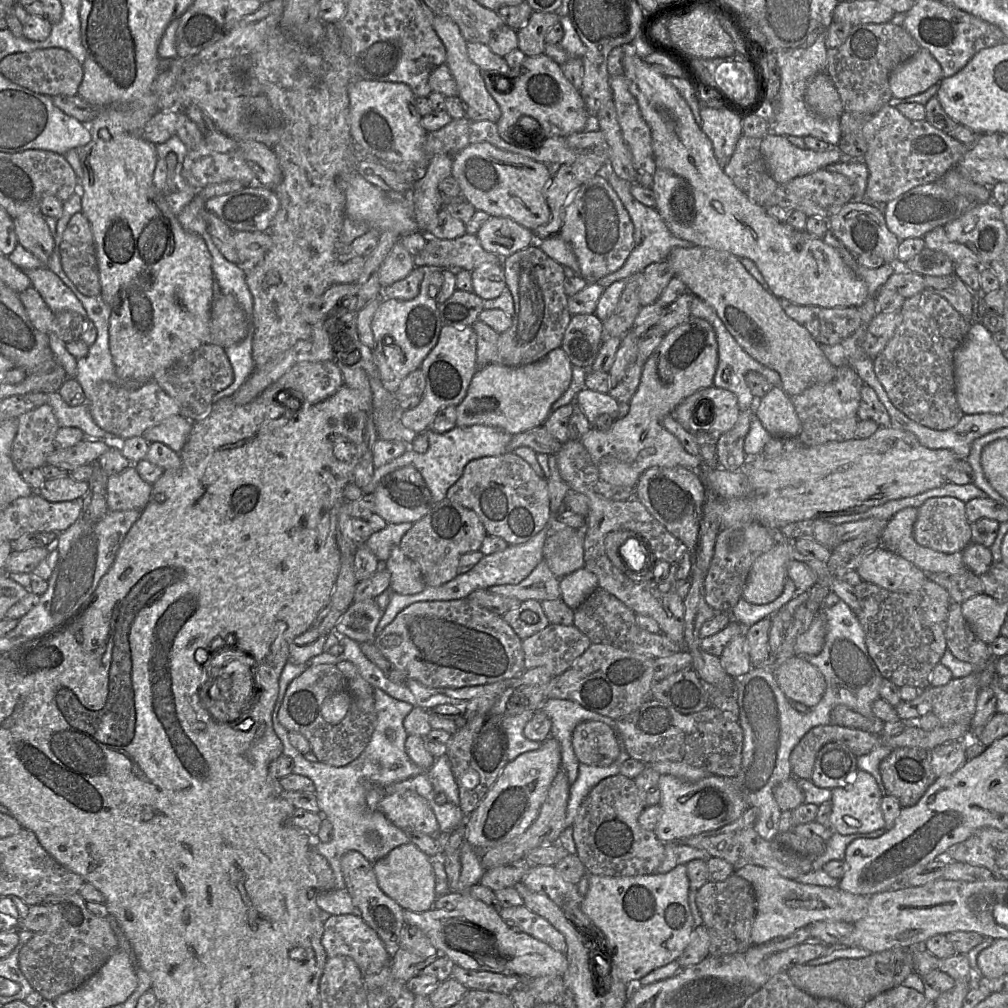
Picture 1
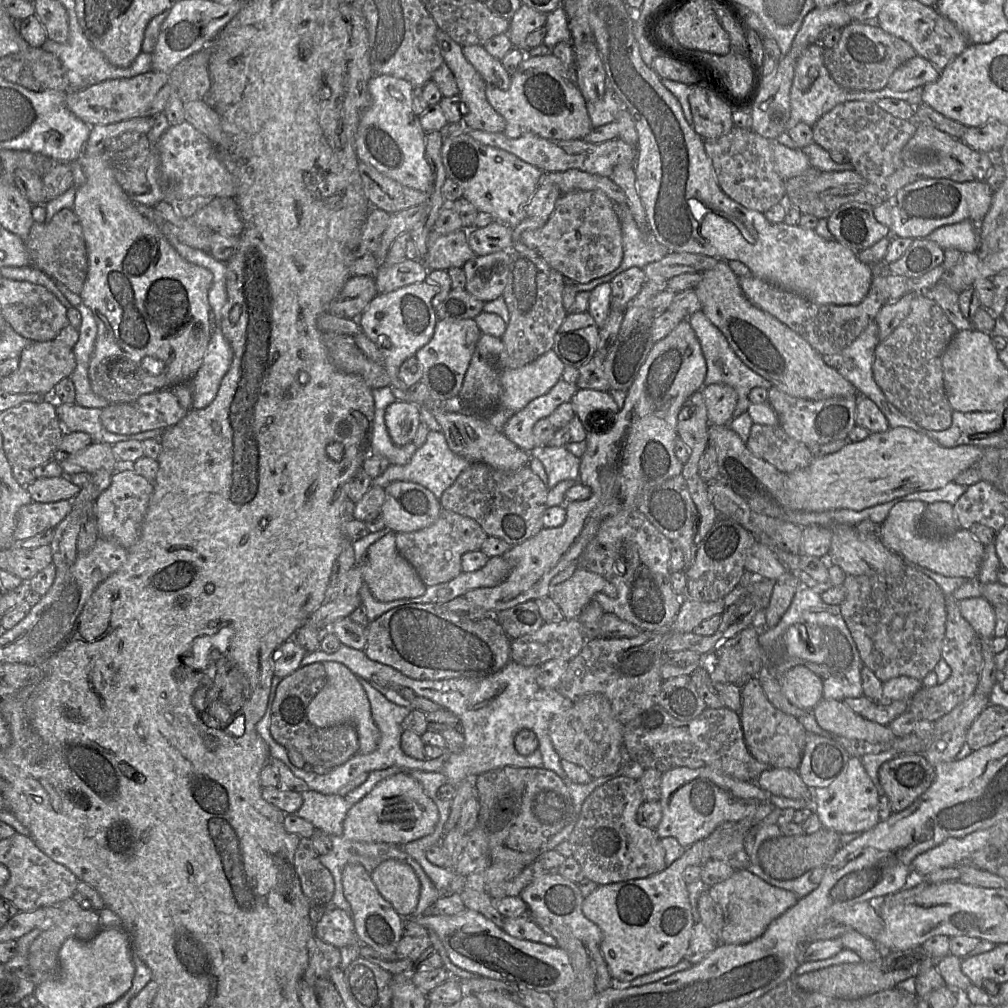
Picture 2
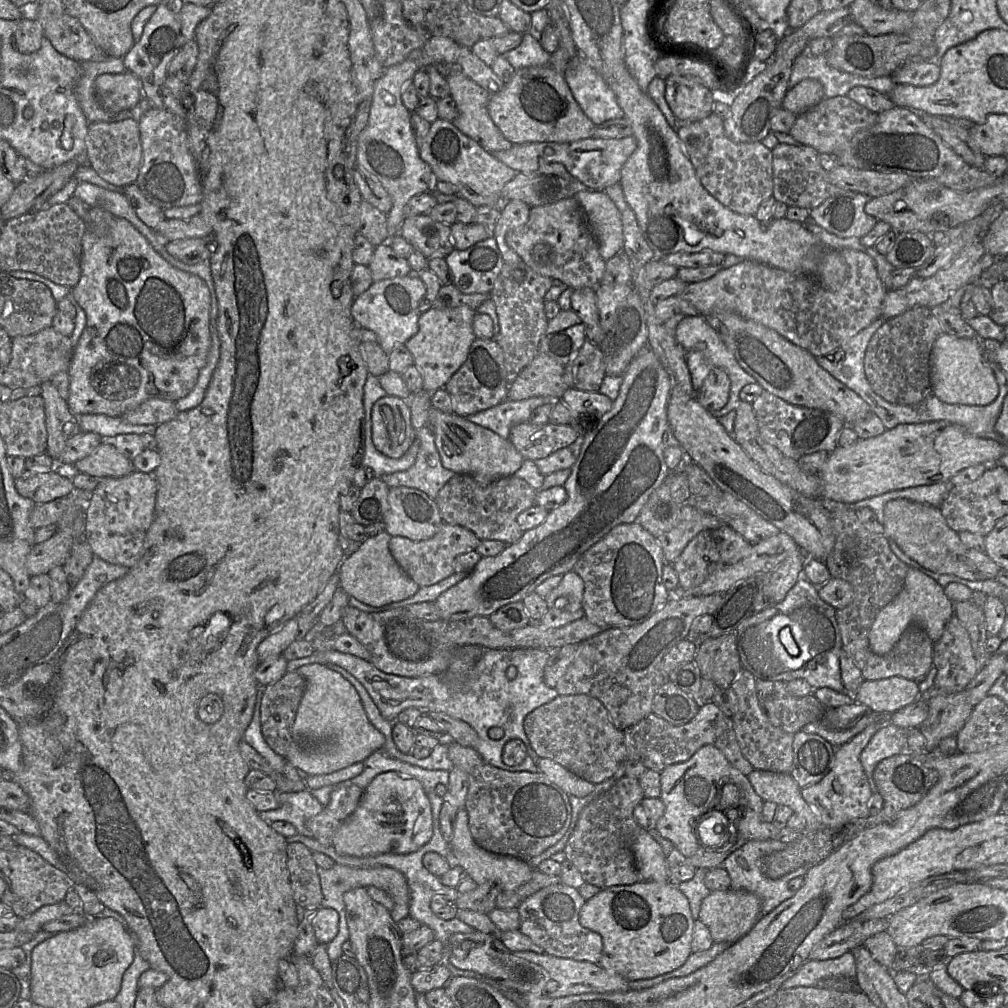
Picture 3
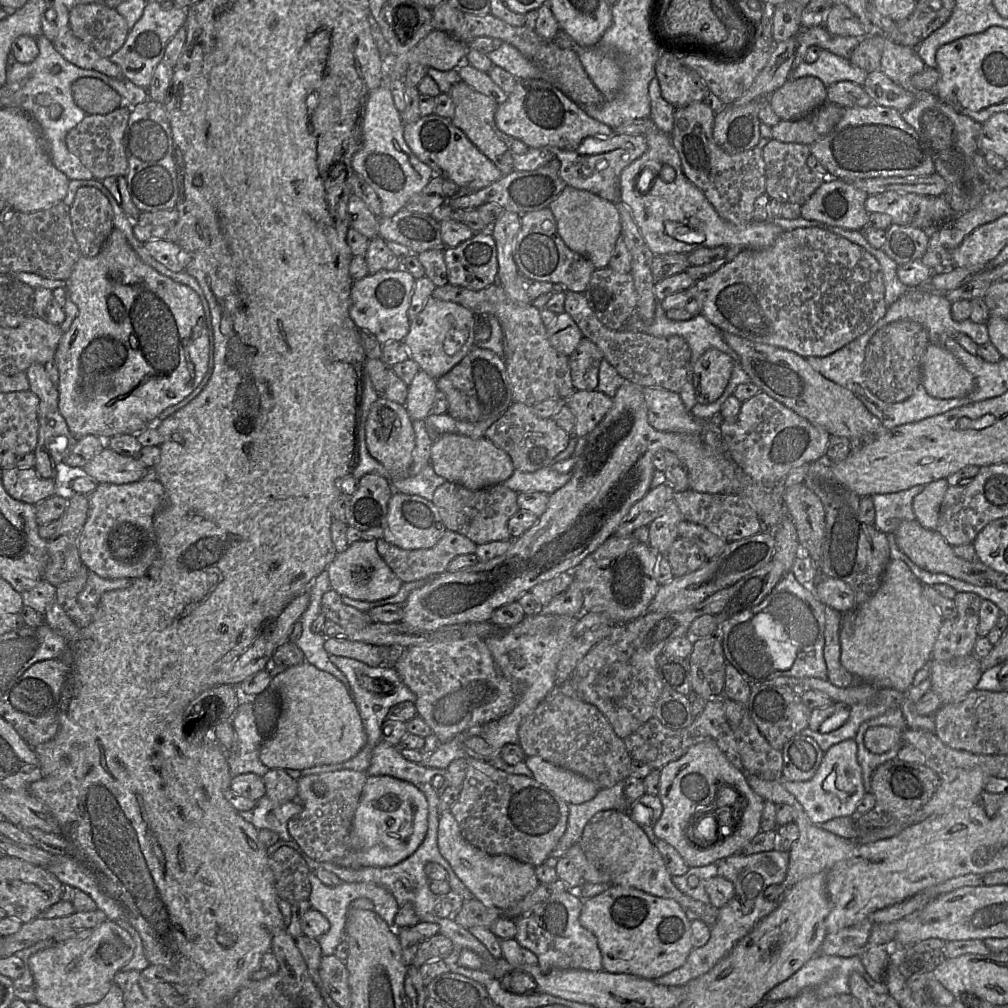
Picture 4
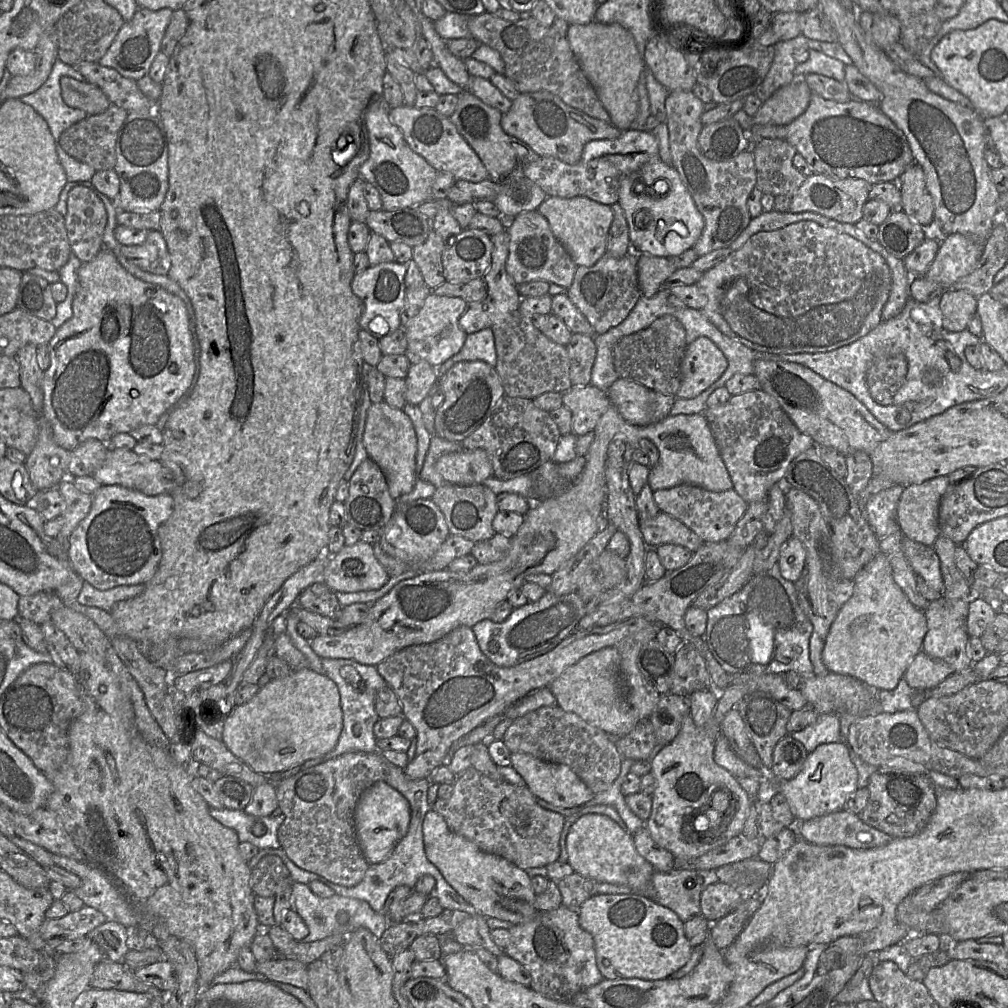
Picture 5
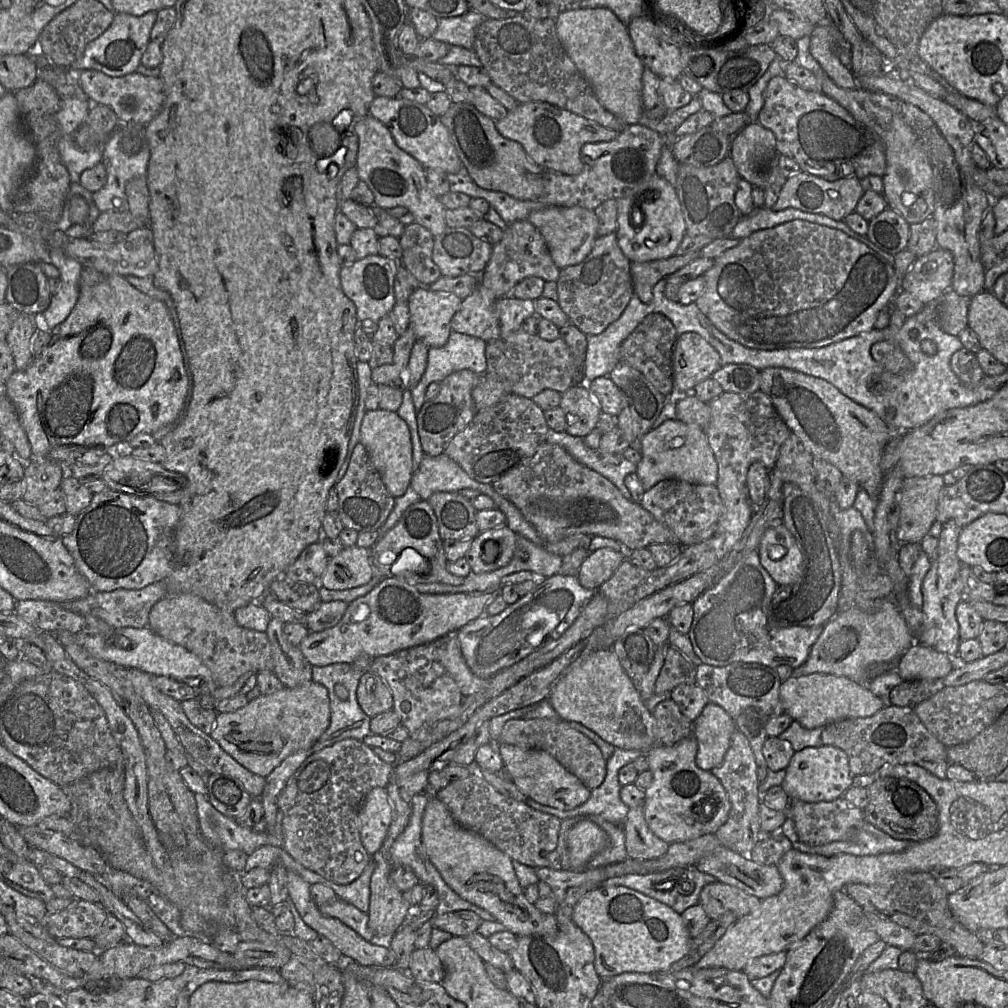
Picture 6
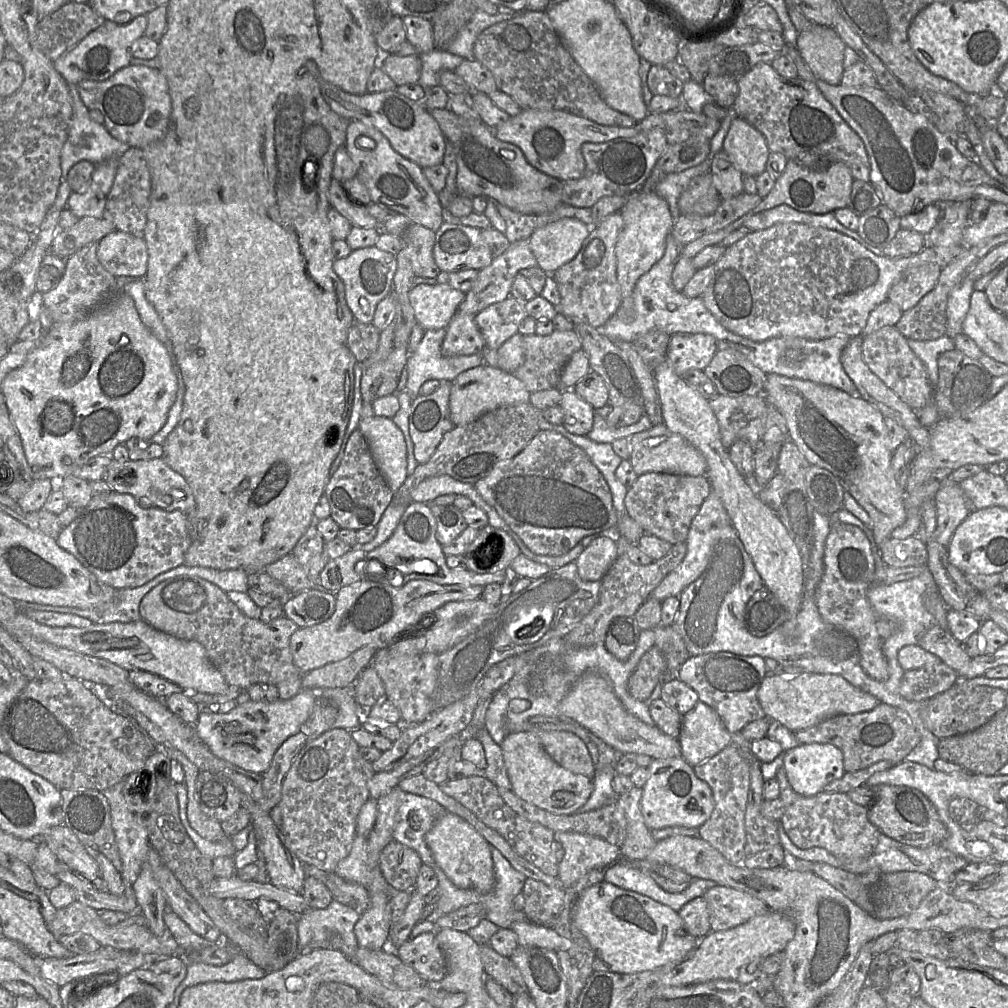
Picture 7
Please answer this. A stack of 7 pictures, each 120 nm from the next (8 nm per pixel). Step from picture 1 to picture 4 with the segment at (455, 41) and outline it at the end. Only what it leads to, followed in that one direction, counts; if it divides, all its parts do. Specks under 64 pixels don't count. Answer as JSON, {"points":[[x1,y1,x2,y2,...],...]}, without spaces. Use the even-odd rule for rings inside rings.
{"points":[[462,80,452,86,449,94,455,106,452,124,466,134,479,151,495,164,503,176,510,174,514,170,515,156,525,154,529,147,521,140,508,136,497,128,495,114,498,104,495,100,477,92]]}

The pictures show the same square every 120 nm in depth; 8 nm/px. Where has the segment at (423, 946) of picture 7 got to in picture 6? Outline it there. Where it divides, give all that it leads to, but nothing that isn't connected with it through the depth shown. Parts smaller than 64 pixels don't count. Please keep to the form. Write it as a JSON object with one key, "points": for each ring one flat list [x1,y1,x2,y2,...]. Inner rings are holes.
{"points":[[431,947,416,948,412,952,407,973,418,980,436,983,442,983,445,977,443,963]]}

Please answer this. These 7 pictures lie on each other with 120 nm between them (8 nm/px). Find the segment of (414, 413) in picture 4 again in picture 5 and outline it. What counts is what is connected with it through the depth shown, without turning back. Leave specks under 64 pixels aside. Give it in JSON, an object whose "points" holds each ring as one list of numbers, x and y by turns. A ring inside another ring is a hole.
{"points":[[424,360,412,361,405,378,406,403,418,406,437,384,437,381,438,372,436,368]]}

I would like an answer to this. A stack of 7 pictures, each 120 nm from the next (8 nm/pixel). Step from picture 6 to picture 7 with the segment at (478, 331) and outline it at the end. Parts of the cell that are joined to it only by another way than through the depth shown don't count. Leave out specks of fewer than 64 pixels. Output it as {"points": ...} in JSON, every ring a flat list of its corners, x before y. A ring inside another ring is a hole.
{"points":[[456,312,446,327,441,352,446,357,482,353,485,341,475,315]]}

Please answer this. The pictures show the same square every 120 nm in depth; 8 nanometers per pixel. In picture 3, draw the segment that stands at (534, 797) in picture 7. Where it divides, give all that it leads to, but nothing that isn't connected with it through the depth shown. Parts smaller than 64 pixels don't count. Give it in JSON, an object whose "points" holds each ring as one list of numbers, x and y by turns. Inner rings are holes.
{"points":[[540,758,536,765,542,774,568,795,585,797,595,788,593,783,582,779,553,760]]}

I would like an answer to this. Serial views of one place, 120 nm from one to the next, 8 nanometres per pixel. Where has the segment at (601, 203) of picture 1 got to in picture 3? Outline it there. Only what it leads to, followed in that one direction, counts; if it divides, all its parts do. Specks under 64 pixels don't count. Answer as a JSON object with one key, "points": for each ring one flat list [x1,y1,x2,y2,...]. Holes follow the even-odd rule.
{"points":[[575,197,532,207,527,223,508,231,506,241,532,270,560,280,568,288,596,288,604,276,606,261,599,253,598,243]]}

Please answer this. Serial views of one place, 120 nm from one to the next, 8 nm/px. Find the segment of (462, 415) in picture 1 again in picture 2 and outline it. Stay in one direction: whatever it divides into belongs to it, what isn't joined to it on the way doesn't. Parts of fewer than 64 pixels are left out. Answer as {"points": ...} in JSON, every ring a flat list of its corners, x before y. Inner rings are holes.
{"points":[[552,350,517,369,505,369,501,376,502,394,497,406,513,413,546,394,561,379,565,364]]}

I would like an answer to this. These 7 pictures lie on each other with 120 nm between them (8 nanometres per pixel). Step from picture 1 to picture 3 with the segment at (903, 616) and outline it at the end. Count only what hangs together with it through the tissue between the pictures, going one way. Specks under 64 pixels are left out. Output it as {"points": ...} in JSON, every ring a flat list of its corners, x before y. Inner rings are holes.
{"points":[[823,500,830,511,835,543,824,560,831,576,846,580,854,589,854,599,844,608,836,609,835,617,840,630,842,649,854,660,865,680,880,680,894,676,915,680,927,675,933,666,934,643,918,624,908,626,892,650,884,655,873,653,869,647,869,630,882,608,902,590,910,567,892,552,884,534,870,532,859,521,857,511,848,504]]}

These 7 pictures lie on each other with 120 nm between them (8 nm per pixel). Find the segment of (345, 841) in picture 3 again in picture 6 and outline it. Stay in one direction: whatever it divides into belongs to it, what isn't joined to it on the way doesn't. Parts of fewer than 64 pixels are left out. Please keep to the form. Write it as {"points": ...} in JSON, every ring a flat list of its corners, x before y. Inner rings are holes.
{"points":[[386,787,373,788,367,794,359,811,359,819,361,842,368,854,373,855,380,849,392,820]]}

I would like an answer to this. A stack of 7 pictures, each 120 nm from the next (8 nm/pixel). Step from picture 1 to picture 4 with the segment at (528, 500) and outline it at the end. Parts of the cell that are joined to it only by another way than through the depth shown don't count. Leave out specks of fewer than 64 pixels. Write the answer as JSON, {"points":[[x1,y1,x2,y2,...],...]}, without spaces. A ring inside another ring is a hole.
{"points":[[446,481,435,490,432,503,438,509,447,530,459,533,479,545,511,539,508,521,520,510,517,496,517,492,502,483,480,490,470,490]]}

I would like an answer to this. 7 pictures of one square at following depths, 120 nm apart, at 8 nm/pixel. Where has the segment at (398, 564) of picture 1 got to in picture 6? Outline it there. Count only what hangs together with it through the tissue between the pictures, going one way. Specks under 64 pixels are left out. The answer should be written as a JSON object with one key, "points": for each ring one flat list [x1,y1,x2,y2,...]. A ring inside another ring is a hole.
{"points":[[345,547,329,563,319,585,330,590,346,590,369,583,377,574,370,548]]}

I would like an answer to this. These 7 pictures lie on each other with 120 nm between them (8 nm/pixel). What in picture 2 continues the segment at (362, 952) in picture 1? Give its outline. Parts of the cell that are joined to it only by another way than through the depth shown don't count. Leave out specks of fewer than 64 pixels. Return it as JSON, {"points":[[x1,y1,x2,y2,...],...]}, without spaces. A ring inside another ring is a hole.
{"points":[[335,908,327,910,315,925,315,935,337,948,359,946,360,943,350,913]]}

